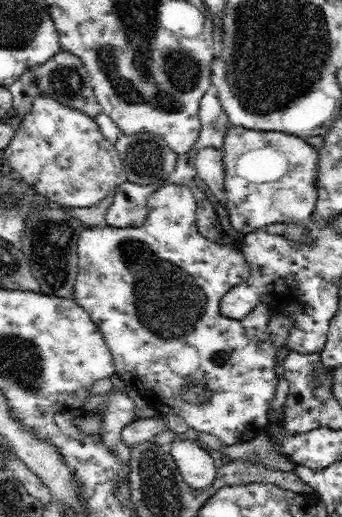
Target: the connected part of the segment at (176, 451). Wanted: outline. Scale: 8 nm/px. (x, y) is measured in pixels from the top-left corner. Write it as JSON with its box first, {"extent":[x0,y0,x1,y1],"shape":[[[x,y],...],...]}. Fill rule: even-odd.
{"extent":[169,440,217,490],"shape":[[[174,440],[170,444],[169,451],[187,484],[194,490],[211,488],[217,478],[217,469],[213,458],[204,450],[199,441]]]}

